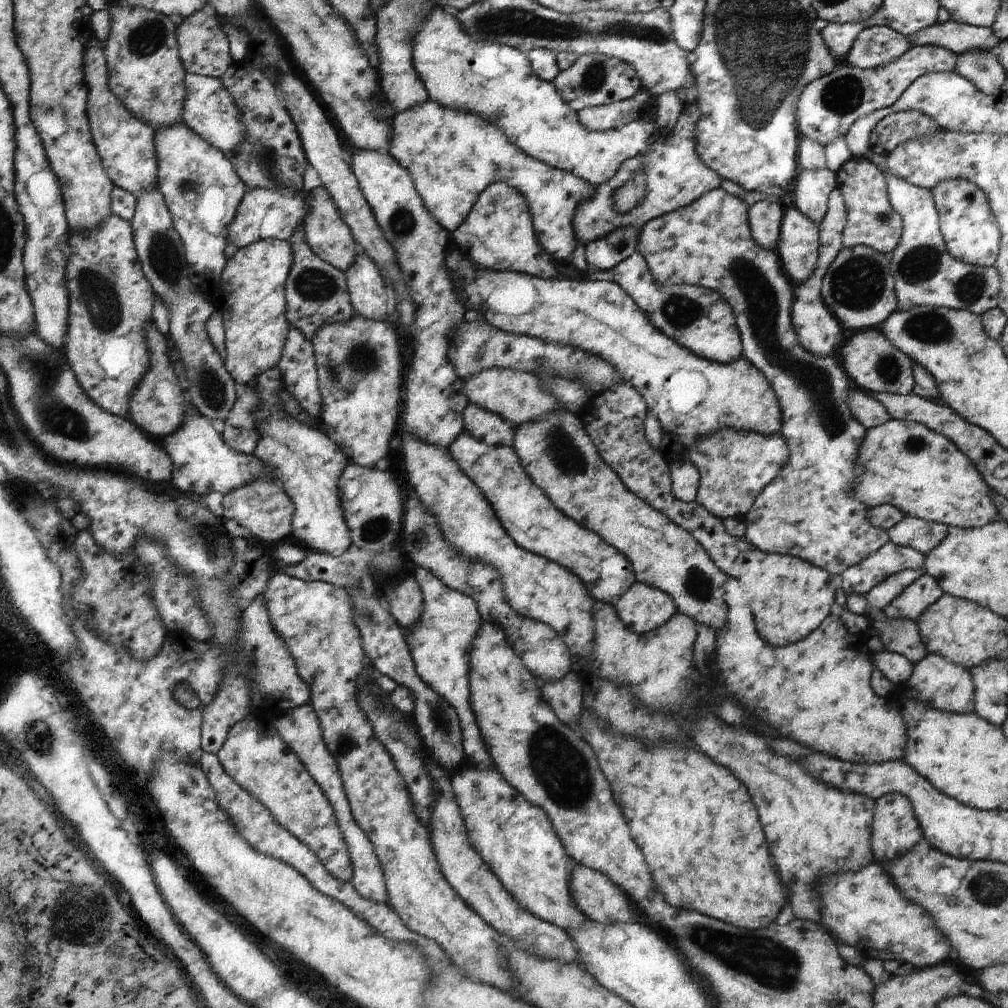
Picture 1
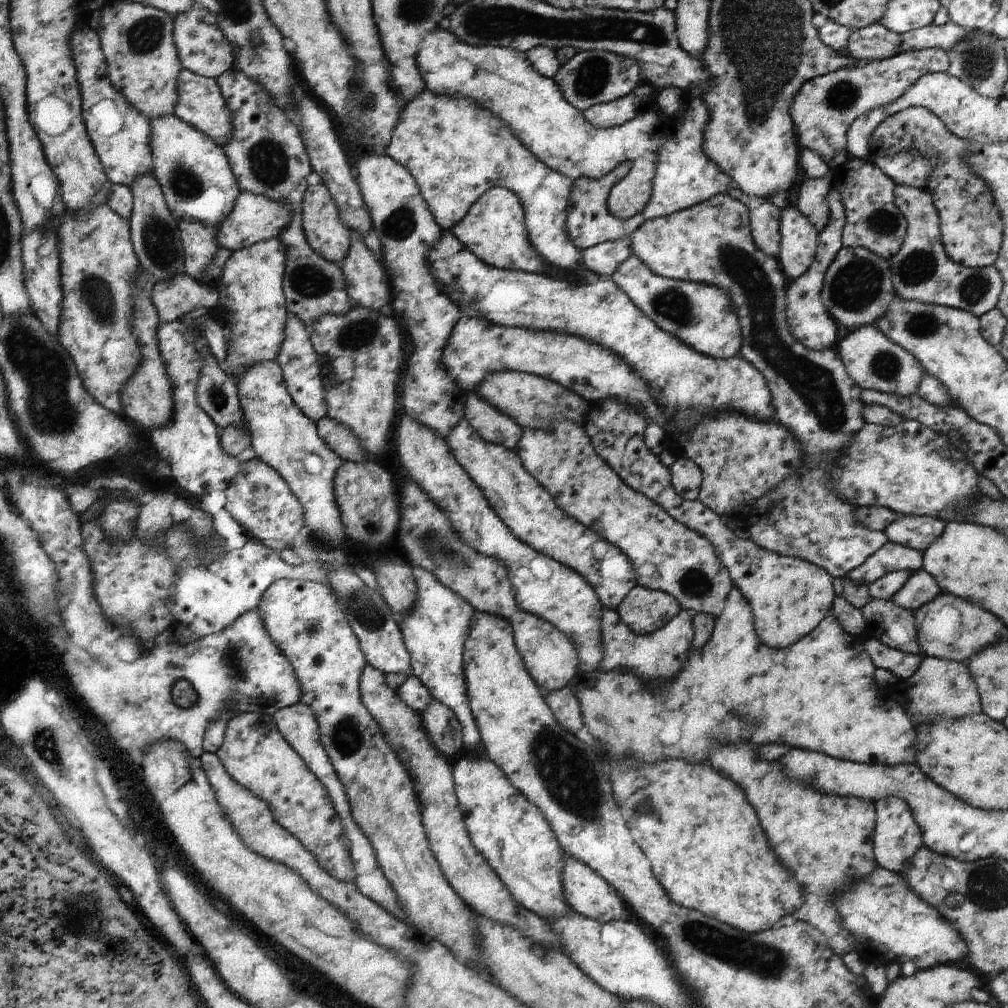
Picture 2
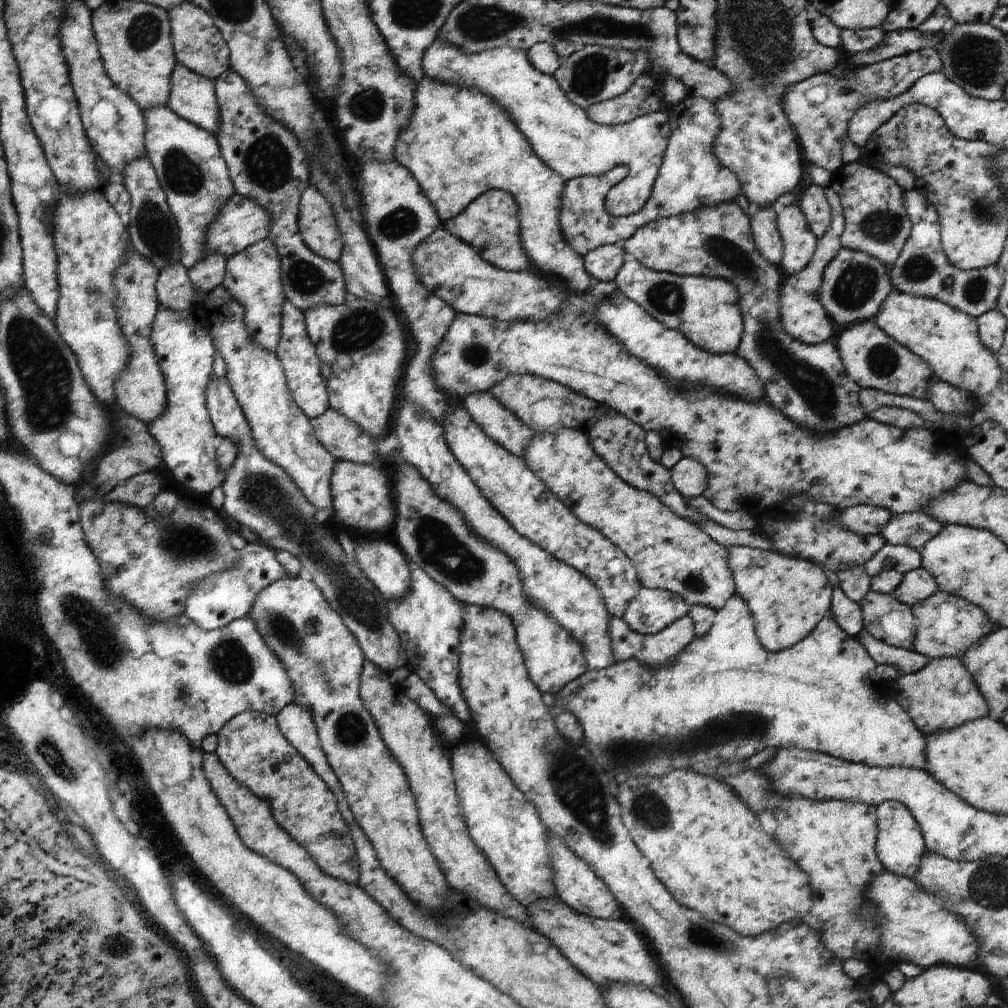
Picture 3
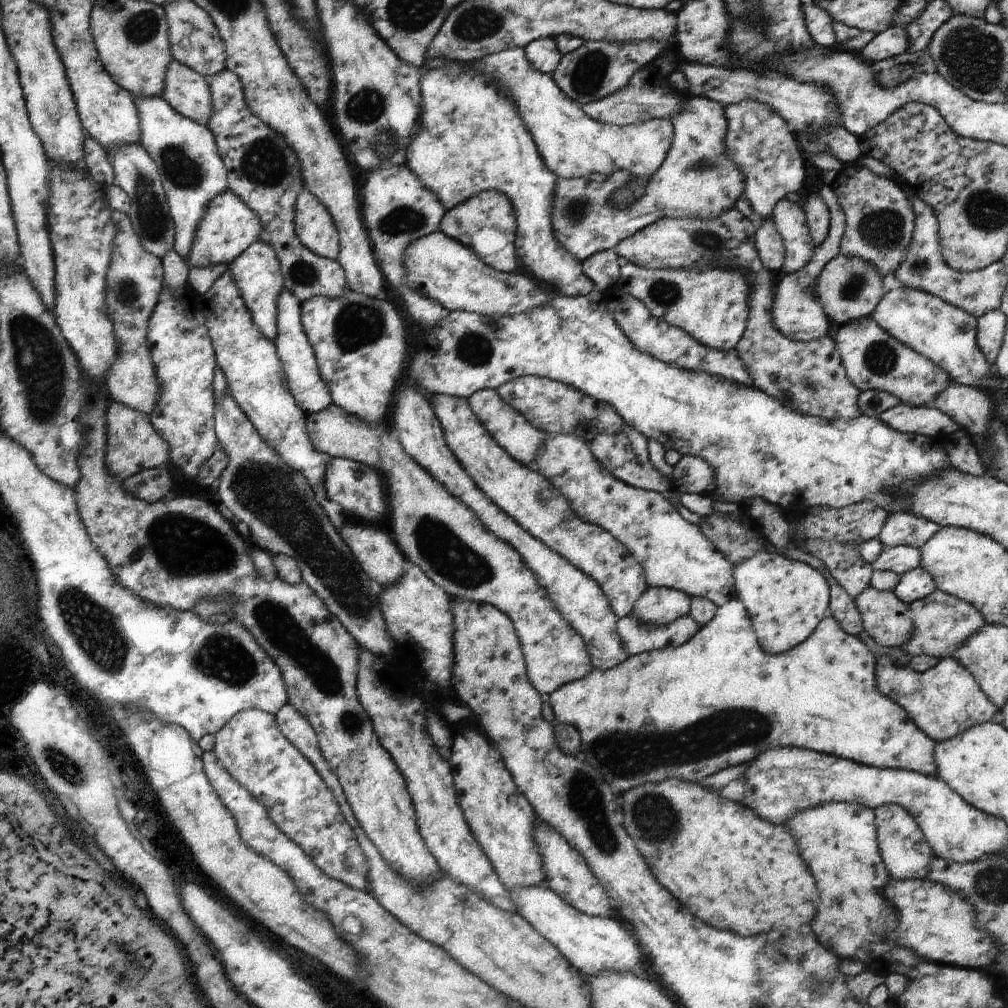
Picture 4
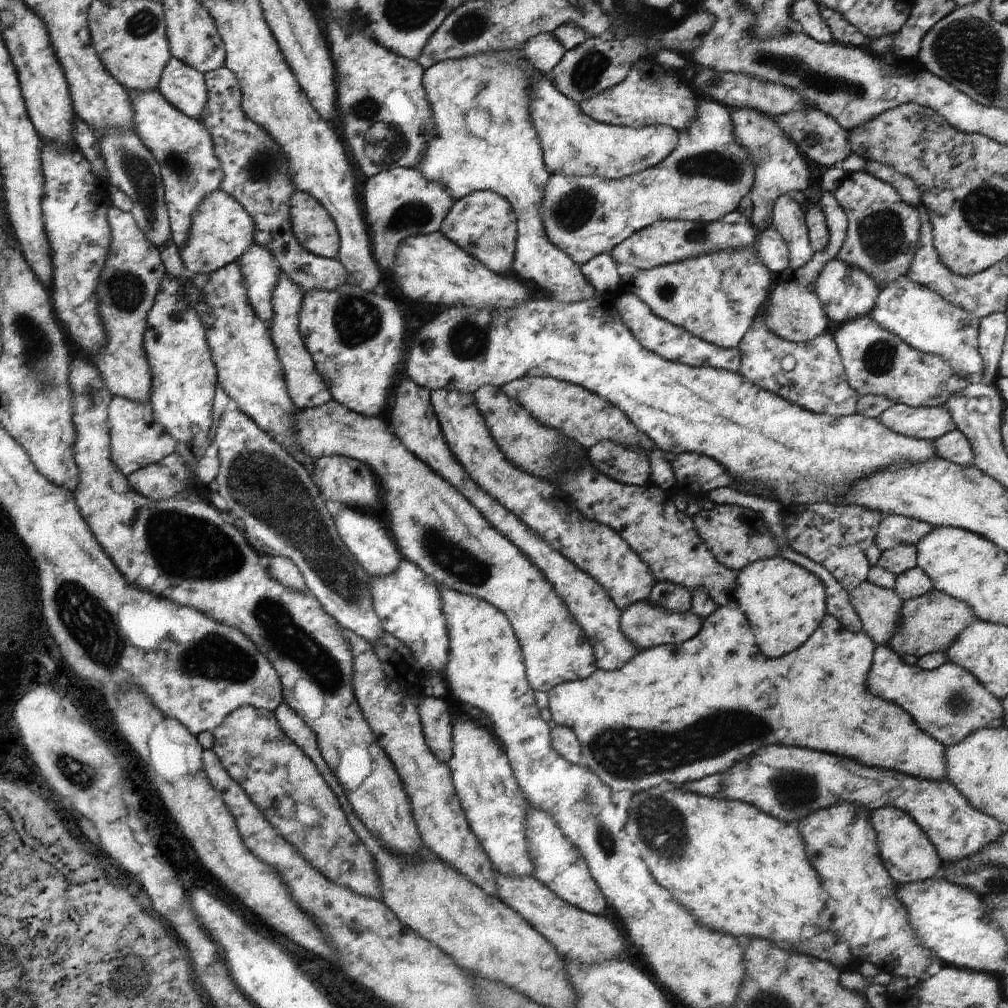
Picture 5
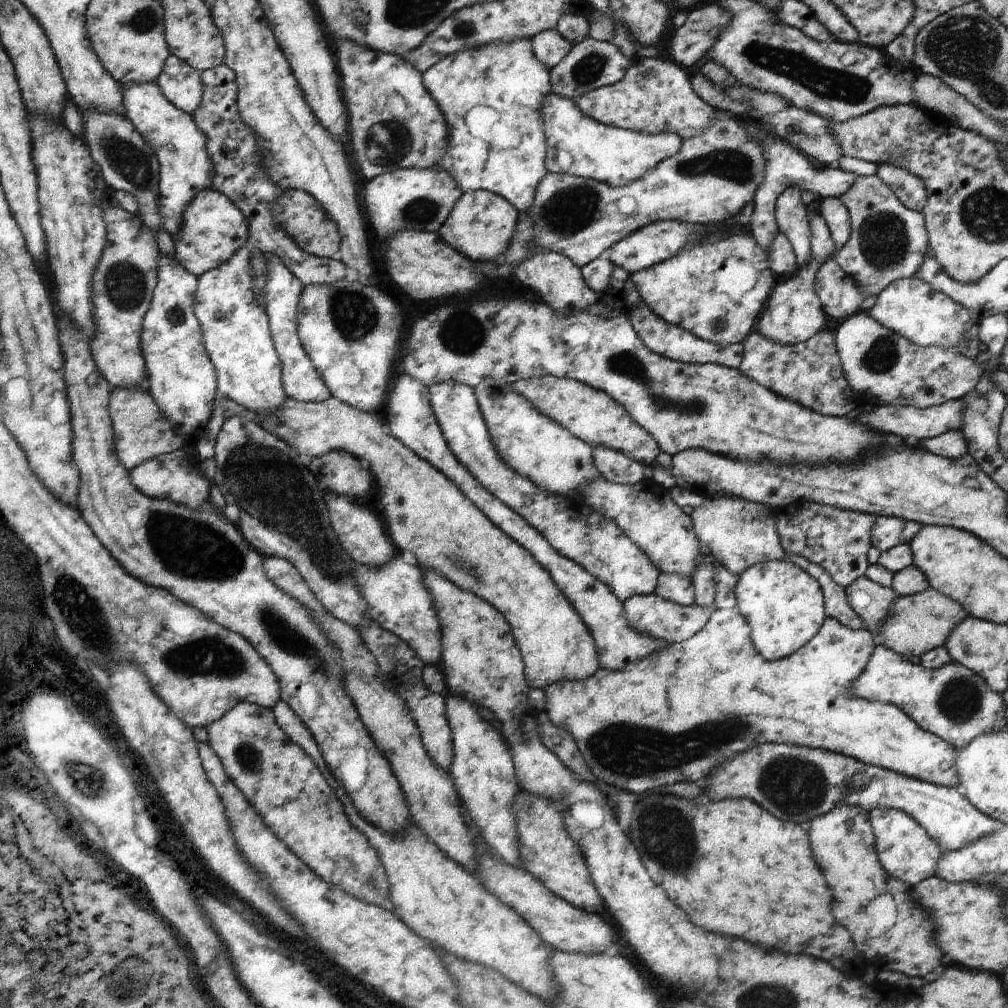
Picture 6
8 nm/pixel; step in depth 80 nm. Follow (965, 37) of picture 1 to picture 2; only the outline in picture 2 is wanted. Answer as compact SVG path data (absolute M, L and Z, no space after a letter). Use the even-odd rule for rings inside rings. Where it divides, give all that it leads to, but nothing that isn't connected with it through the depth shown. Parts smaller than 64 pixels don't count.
M950 20L944 25L933 26L931 24L913 29L899 35L898 52L908 50L921 50L928 48L940 48L949 50L960 38L963 38L971 30L960 27Z

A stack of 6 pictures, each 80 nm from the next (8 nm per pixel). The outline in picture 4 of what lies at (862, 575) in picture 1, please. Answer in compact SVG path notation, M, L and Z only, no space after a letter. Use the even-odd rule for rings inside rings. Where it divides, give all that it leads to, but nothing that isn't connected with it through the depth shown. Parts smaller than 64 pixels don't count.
M907 545L882 547L875 562L869 566L873 571L891 571L900 575L920 566L920 554L918 549Z

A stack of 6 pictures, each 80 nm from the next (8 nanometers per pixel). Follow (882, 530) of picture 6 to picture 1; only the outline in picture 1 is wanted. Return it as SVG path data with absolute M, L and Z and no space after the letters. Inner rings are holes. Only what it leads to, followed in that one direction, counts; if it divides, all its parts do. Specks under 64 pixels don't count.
M905 516L888 528L886 533L888 540L896 545L911 547L921 554L927 554L943 540L947 529L948 526L943 523Z

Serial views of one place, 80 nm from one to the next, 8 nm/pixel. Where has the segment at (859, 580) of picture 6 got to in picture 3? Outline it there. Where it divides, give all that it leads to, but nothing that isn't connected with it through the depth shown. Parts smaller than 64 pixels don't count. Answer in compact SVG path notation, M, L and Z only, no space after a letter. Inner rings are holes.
M867 591L858 602L863 631L892 647L912 650L915 628L911 608L890 594Z

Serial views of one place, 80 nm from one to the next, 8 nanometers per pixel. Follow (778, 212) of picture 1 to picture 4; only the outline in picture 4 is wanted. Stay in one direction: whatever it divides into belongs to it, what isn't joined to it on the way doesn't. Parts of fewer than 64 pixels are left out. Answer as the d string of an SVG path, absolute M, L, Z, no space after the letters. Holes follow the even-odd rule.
M771 218L761 221L761 224L755 228L754 245L761 264L768 271L778 272L781 270L784 259L784 246Z

